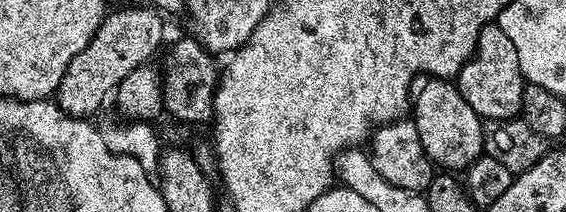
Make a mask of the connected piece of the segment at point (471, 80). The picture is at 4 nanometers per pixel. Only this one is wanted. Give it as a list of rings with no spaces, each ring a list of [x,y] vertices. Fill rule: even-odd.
[[[496,24],[484,27],[474,49],[474,57],[468,59],[462,71],[458,73],[456,85],[460,96],[464,96],[468,104],[472,104],[472,108],[483,120],[505,120],[521,115],[524,88],[528,83],[526,77],[520,72],[520,59],[516,56],[516,48],[512,45],[512,40],[504,33],[504,28]]]

